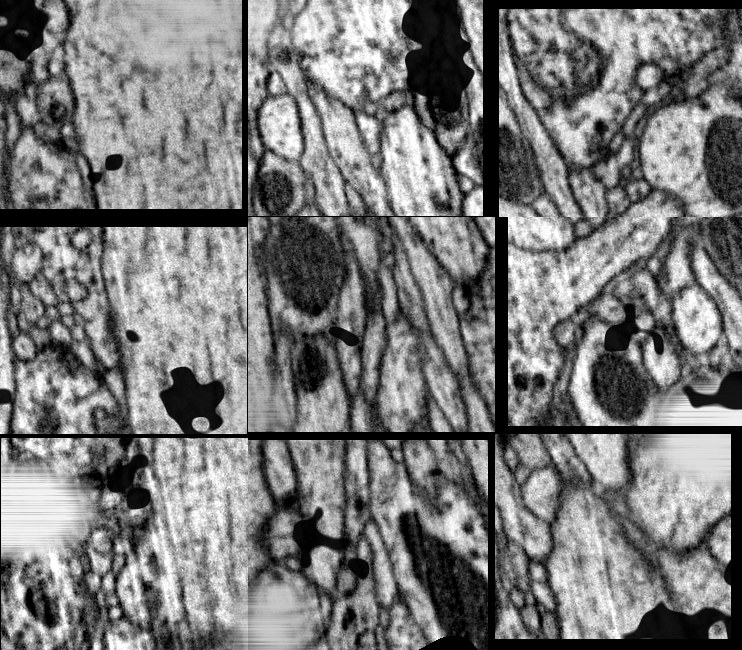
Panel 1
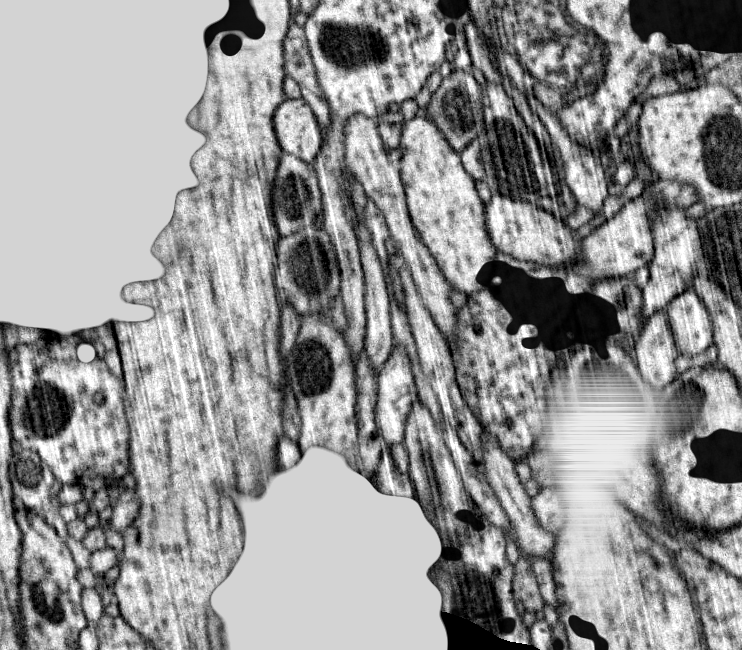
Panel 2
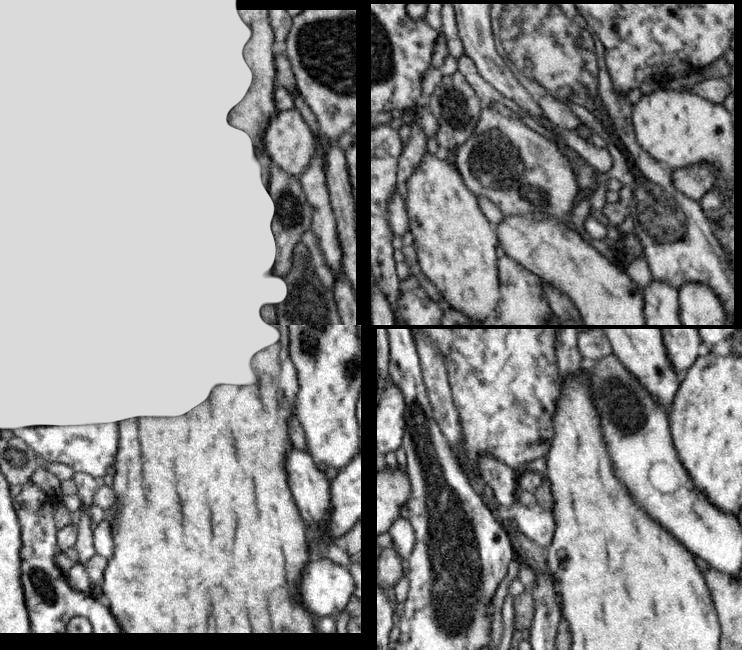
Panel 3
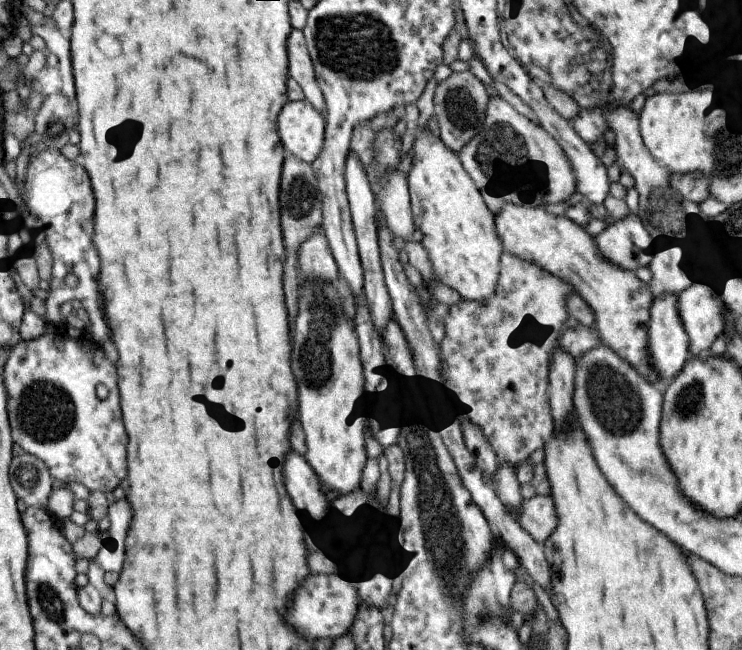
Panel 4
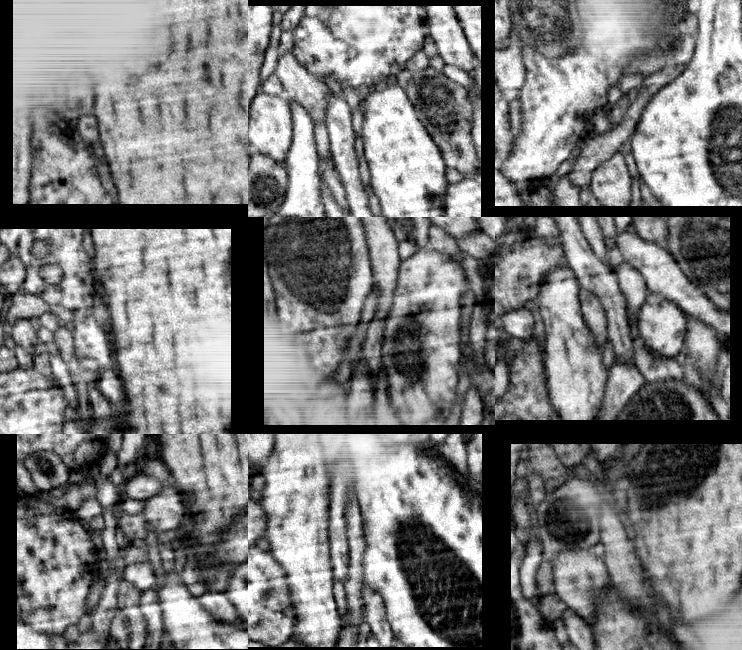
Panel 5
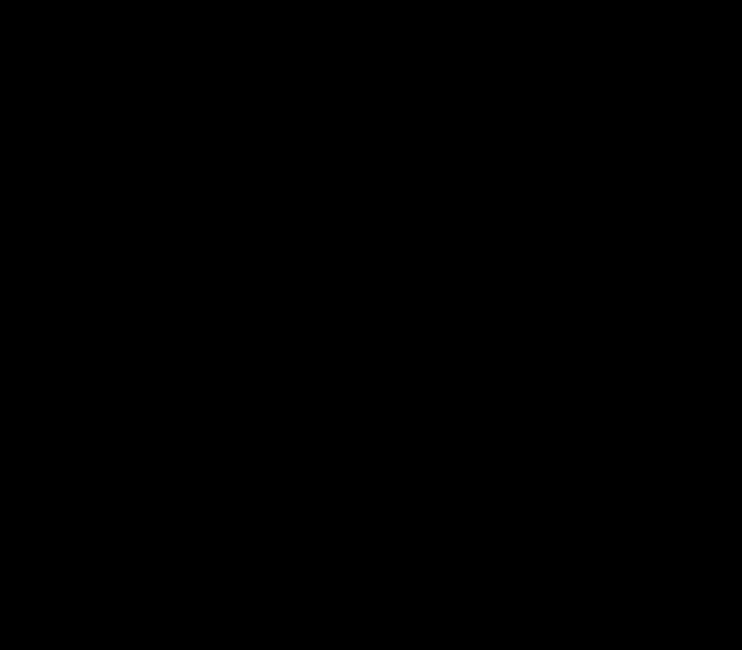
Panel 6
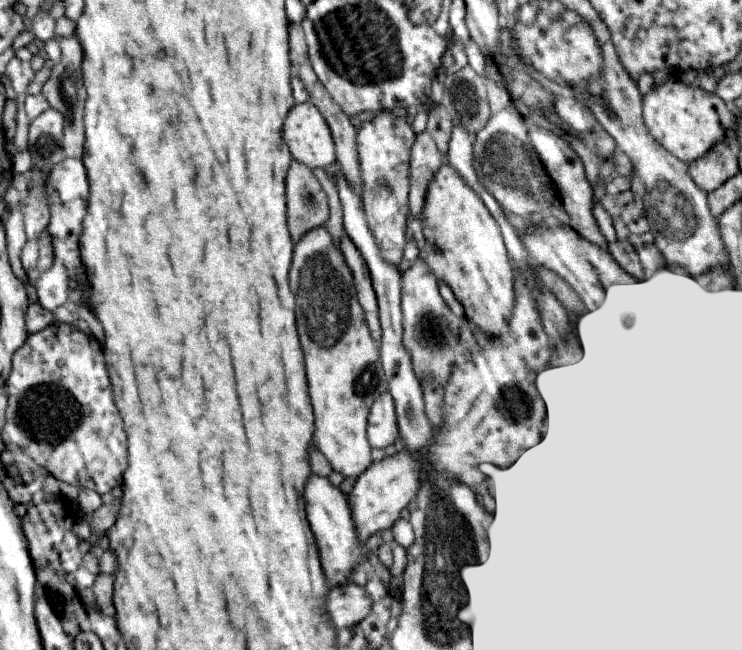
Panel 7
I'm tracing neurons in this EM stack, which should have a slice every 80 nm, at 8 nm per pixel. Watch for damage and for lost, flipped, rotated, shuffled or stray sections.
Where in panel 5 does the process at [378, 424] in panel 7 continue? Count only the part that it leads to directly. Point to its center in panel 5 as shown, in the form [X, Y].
[421, 353]

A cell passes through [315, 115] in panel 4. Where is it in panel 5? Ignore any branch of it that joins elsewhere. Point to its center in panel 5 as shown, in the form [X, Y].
[269, 127]

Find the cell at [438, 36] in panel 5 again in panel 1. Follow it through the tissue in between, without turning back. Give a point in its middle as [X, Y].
[505, 165]

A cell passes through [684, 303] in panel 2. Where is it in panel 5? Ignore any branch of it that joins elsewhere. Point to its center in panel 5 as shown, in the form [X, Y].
[661, 325]

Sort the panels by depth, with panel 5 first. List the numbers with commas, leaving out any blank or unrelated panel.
5, 1, 2, 4, 3, 7

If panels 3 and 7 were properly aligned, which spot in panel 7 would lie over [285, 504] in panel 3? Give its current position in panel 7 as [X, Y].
[295, 521]

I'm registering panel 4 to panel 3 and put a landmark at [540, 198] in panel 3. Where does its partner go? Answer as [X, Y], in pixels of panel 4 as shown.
[549, 195]

